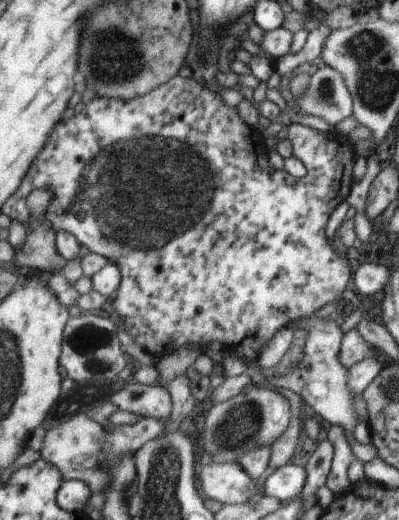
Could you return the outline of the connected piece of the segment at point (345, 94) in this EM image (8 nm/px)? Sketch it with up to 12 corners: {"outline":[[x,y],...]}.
{"outline":[[328,66],[311,75],[296,102],[333,129],[353,115],[341,73]]}

